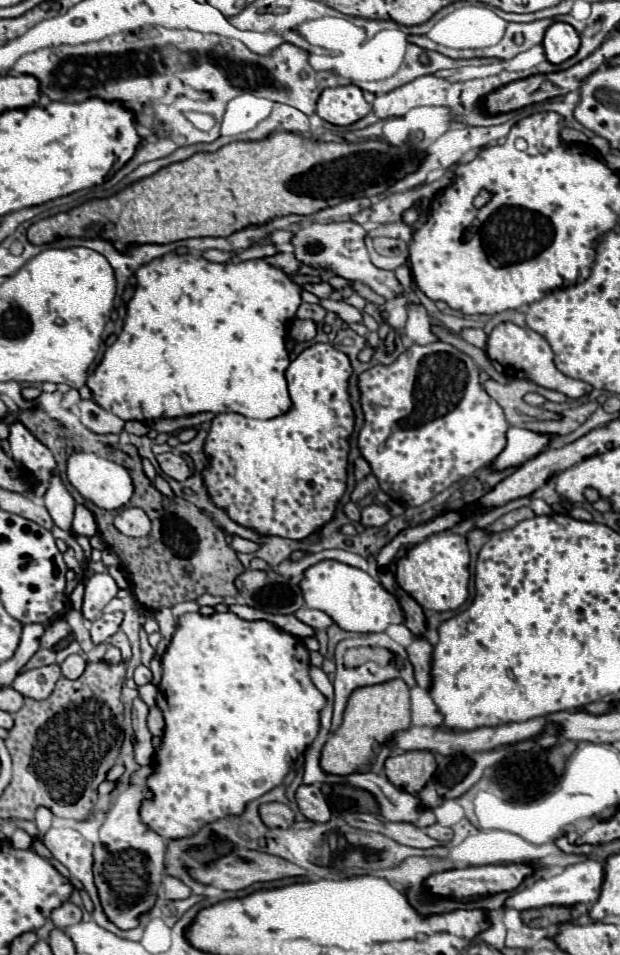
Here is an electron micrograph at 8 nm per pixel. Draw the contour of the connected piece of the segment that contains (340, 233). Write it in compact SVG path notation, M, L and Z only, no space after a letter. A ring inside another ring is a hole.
M348 219L348 221L324 221L324 223L298 225L290 243L292 243L294 255L300 263L304 263L312 269L328 269L348 281L360 281L360 283L368 285L374 293L382 295L386 301L392 301L398 295L406 293L406 289L396 279L394 271L384 271L384 269L378 269L372 265L364 237L366 237L366 229Z

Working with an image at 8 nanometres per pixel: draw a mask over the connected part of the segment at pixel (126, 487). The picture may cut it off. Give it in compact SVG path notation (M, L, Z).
M72 453L66 463L66 475L68 475L68 481L76 487L76 491L100 509L108 509L108 511L120 509L120 507L128 505L128 501L134 493L132 479L122 465L108 461L104 457L92 455L92 453Z

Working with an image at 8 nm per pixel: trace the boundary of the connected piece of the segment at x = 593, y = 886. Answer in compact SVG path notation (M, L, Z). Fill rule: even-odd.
M586 859L582 863L566 867L562 873L550 877L550 879L538 879L532 883L532 887L520 887L514 895L510 895L504 903L506 909L538 909L546 905L576 905L576 903L594 903L600 895L600 885L602 885L602 863L594 859Z

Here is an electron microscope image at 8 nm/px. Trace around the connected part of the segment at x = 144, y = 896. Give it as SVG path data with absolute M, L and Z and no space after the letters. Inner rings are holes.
M132 781L122 789L100 829L100 843L94 845L94 881L98 895L104 913L120 929L138 925L138 915L152 907L152 899L158 897L162 883L166 841L140 821L140 805L146 799L152 799L152 791L144 781Z

